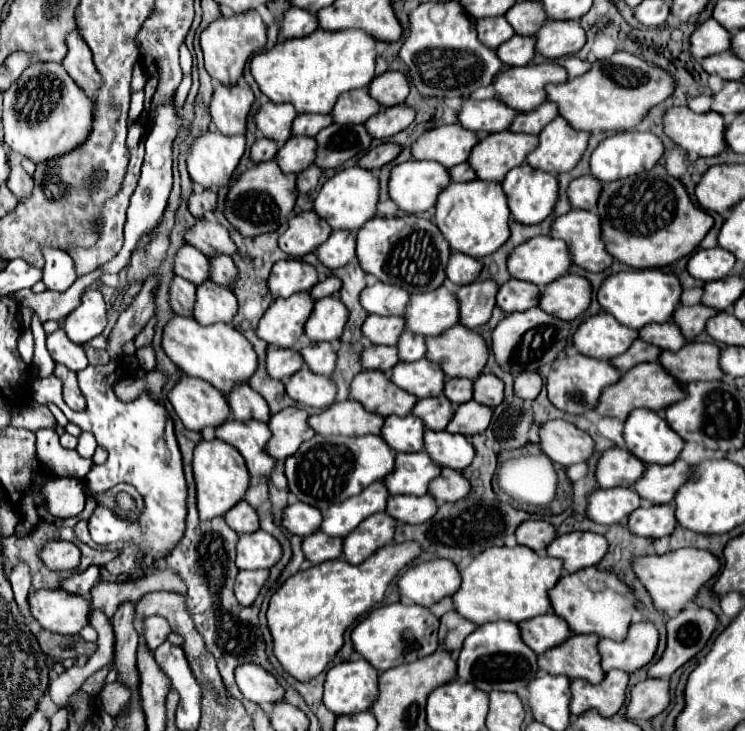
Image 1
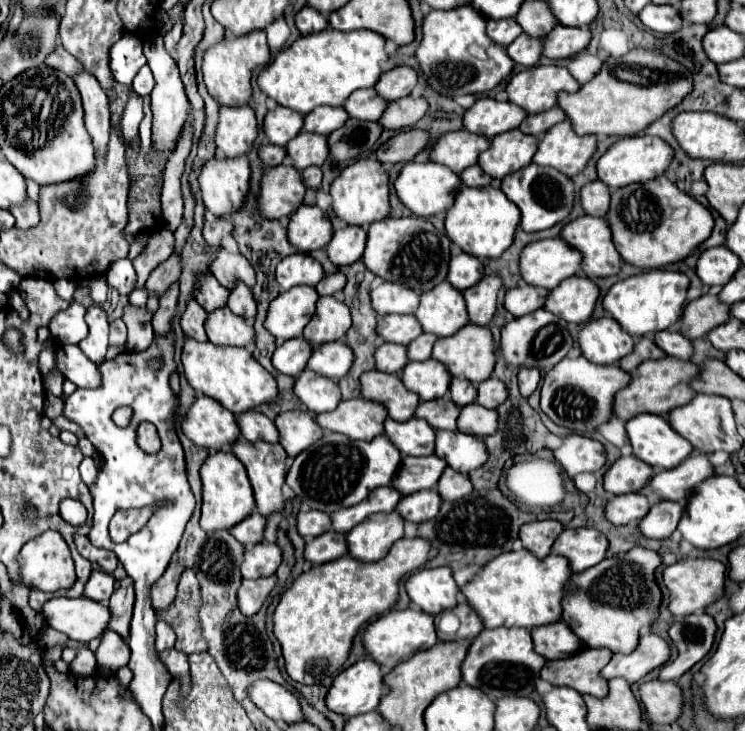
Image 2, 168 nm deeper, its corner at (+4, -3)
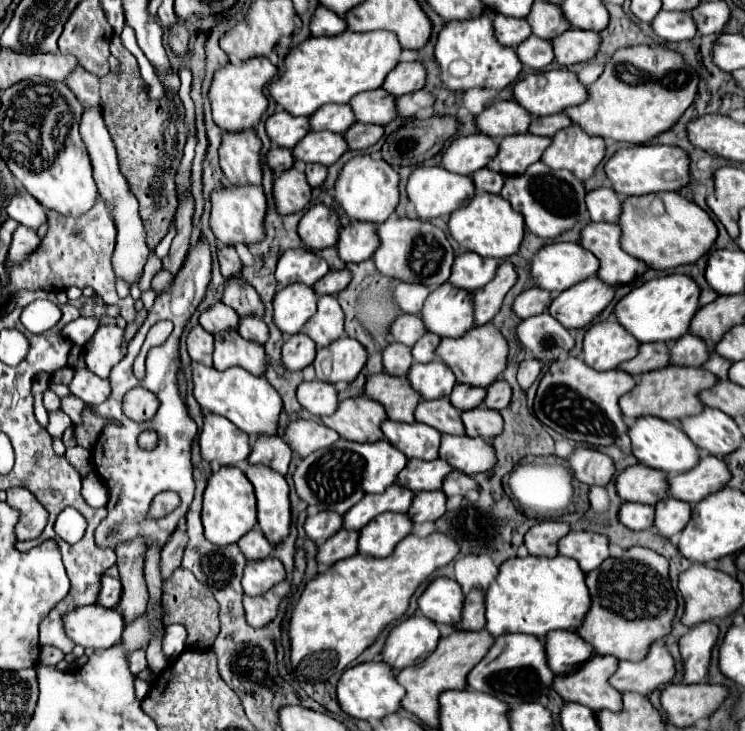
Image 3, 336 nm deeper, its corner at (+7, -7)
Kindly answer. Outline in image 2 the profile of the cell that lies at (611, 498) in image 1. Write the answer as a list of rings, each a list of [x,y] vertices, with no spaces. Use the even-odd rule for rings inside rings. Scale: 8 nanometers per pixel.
[[[643,494],[613,496],[607,504],[607,518],[613,524],[635,524],[647,516],[649,508],[651,506]]]

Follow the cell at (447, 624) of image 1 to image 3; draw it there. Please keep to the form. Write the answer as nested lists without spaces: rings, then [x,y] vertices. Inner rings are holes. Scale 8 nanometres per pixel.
[[[472,590],[462,608],[462,620],[454,624],[452,628],[456,630],[466,630],[466,632],[478,632],[486,626],[484,618],[484,590]]]

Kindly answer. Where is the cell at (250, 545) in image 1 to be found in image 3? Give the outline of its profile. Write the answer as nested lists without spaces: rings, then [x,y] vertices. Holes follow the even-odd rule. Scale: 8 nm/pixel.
[[[266,558],[266,560],[250,560],[246,562],[244,576],[242,576],[242,588],[250,596],[264,594],[268,588],[272,588],[276,582],[286,578],[284,566],[278,558]]]

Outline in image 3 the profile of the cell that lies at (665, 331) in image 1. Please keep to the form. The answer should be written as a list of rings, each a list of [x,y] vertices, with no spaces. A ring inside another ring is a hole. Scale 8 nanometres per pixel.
[[[684,334],[670,344],[670,364],[674,366],[702,366],[708,360],[706,344],[692,334]]]

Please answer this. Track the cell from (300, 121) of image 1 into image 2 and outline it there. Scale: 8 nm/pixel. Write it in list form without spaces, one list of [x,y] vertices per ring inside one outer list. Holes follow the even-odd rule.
[[[321,106],[321,108],[313,110],[313,112],[309,112],[309,116],[305,116],[303,130],[329,136],[333,130],[341,128],[341,124],[345,124],[347,118],[349,118],[349,114],[347,114],[347,110],[343,106],[341,108]]]

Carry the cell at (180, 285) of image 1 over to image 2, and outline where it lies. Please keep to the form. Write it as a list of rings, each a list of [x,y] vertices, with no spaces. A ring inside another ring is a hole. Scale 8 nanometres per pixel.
[[[189,300],[187,304],[187,310],[181,318],[181,328],[183,332],[197,340],[197,342],[207,342],[207,334],[205,334],[205,320],[207,320],[207,312],[195,302],[195,300]]]

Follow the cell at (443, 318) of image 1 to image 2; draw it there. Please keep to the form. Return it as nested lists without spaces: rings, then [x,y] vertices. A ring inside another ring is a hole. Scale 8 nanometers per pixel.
[[[441,282],[421,296],[415,318],[421,322],[423,332],[435,336],[453,336],[469,322],[463,294],[449,282]]]

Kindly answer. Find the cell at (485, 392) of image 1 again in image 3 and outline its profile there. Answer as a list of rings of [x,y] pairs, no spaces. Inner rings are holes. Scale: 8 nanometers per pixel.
[[[496,380],[486,388],[486,398],[482,404],[490,410],[502,410],[508,406],[510,396],[512,396],[510,386],[504,380]]]

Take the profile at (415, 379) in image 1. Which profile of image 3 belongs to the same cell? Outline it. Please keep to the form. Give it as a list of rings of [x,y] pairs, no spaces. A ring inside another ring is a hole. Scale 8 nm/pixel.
[[[432,360],[430,364],[412,364],[408,380],[424,400],[444,398],[456,384],[450,368],[438,360]]]

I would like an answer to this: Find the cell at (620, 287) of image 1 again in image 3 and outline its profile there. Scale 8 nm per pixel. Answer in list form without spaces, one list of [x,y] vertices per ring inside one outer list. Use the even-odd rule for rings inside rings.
[[[668,274],[652,278],[642,286],[628,292],[622,300],[616,302],[614,314],[618,322],[630,332],[638,342],[670,342],[678,340],[688,332],[690,320],[698,310],[700,288],[686,274]]]

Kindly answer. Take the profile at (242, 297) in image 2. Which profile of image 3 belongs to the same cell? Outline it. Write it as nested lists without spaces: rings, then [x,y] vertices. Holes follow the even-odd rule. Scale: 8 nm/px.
[[[242,316],[238,322],[238,332],[246,340],[254,340],[264,344],[268,340],[268,326],[258,316]]]

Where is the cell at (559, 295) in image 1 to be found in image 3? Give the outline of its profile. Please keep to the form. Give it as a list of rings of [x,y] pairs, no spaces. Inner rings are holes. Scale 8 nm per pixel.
[[[592,276],[560,292],[552,300],[548,312],[568,330],[586,328],[594,316],[608,306],[612,296],[614,288]]]

